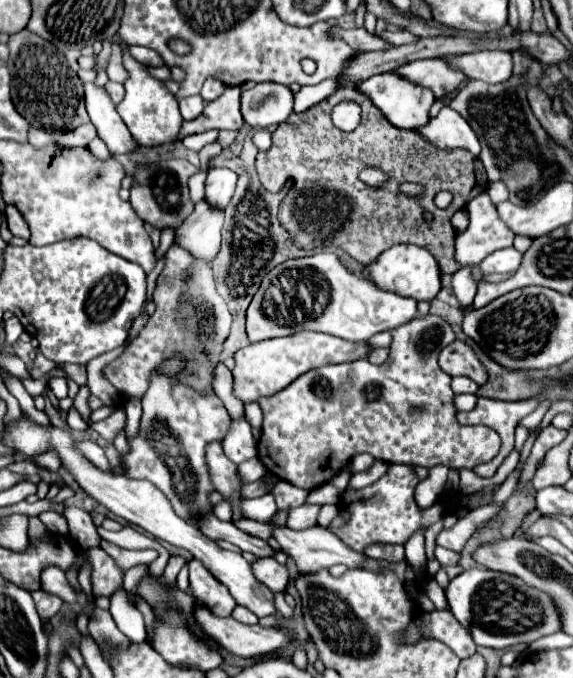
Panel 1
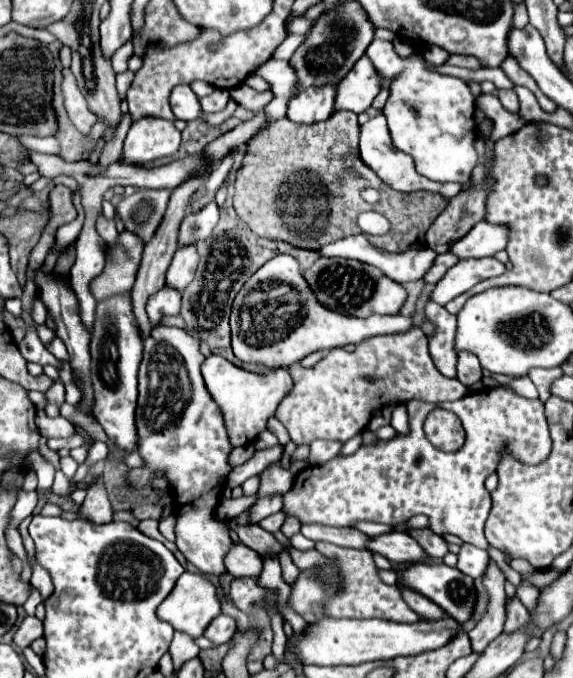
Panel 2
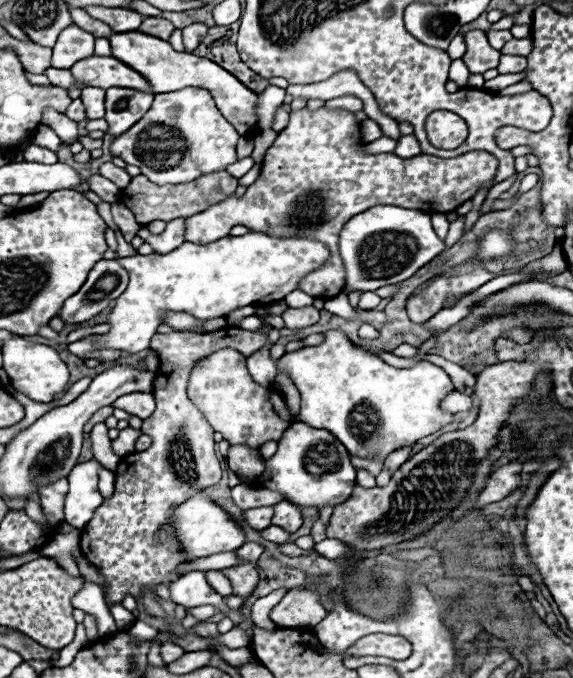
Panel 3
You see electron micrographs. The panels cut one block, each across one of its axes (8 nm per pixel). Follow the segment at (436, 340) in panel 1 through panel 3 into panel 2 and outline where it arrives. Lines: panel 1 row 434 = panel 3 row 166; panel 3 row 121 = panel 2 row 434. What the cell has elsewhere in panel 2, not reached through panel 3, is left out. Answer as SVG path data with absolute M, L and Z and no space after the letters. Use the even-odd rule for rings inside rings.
M412 326L408 334L368 338L356 344L354 352L334 348L316 366L302 368L300 364L292 364L288 372L294 388L278 406L276 418L286 426L296 444L310 444L316 438L346 442L368 426L376 408L392 402L406 404L408 400L424 400L442 404L468 394L468 386L436 370L420 326Z

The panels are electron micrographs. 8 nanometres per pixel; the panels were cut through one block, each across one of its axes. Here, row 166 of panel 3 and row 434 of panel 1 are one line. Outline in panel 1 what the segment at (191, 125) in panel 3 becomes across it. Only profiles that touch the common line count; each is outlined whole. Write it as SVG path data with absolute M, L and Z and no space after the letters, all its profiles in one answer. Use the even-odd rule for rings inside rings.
M172 358L156 370L150 390L142 398L142 422L140 432L130 440L130 454L124 456L126 476L150 480L162 494L170 500L174 512L192 522L204 510L212 510L208 494L214 490L210 484L210 474L204 460L204 450L214 440L224 440L230 426L230 414L216 394L202 396L200 392L182 386L176 378L184 370L184 358Z

